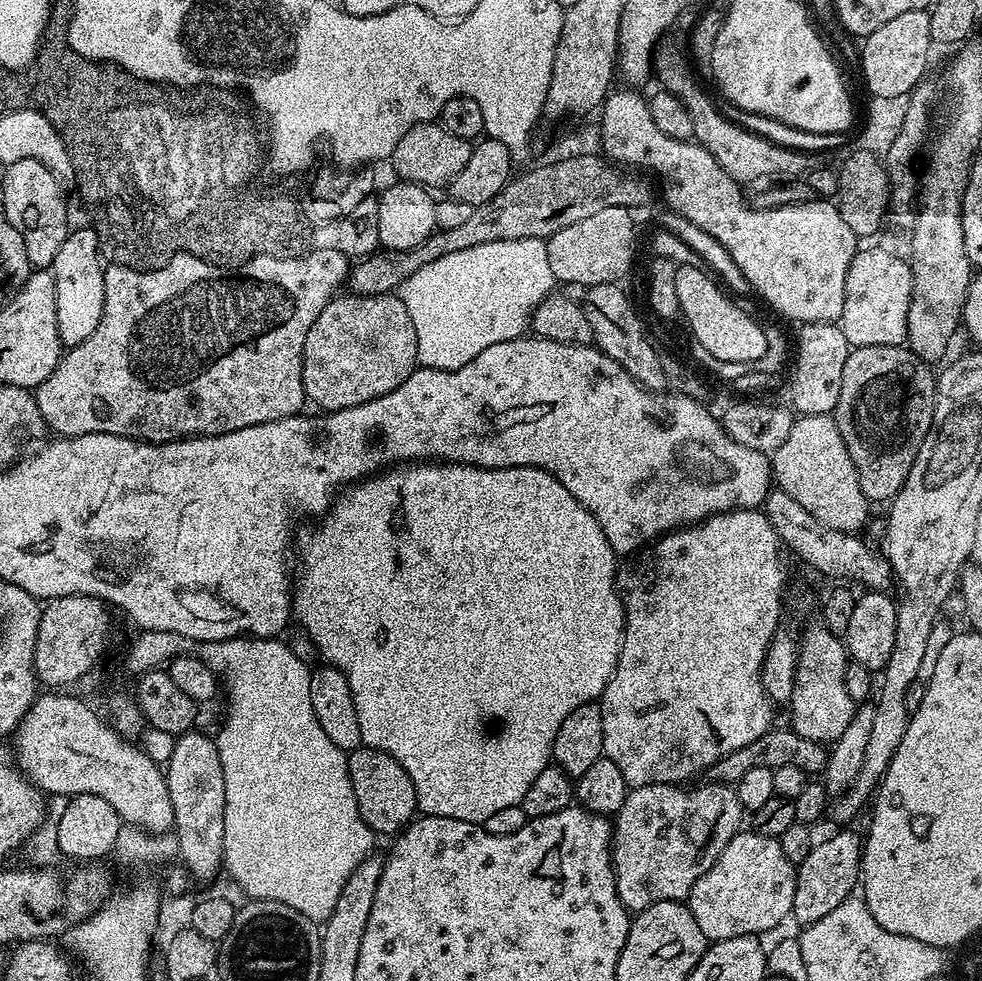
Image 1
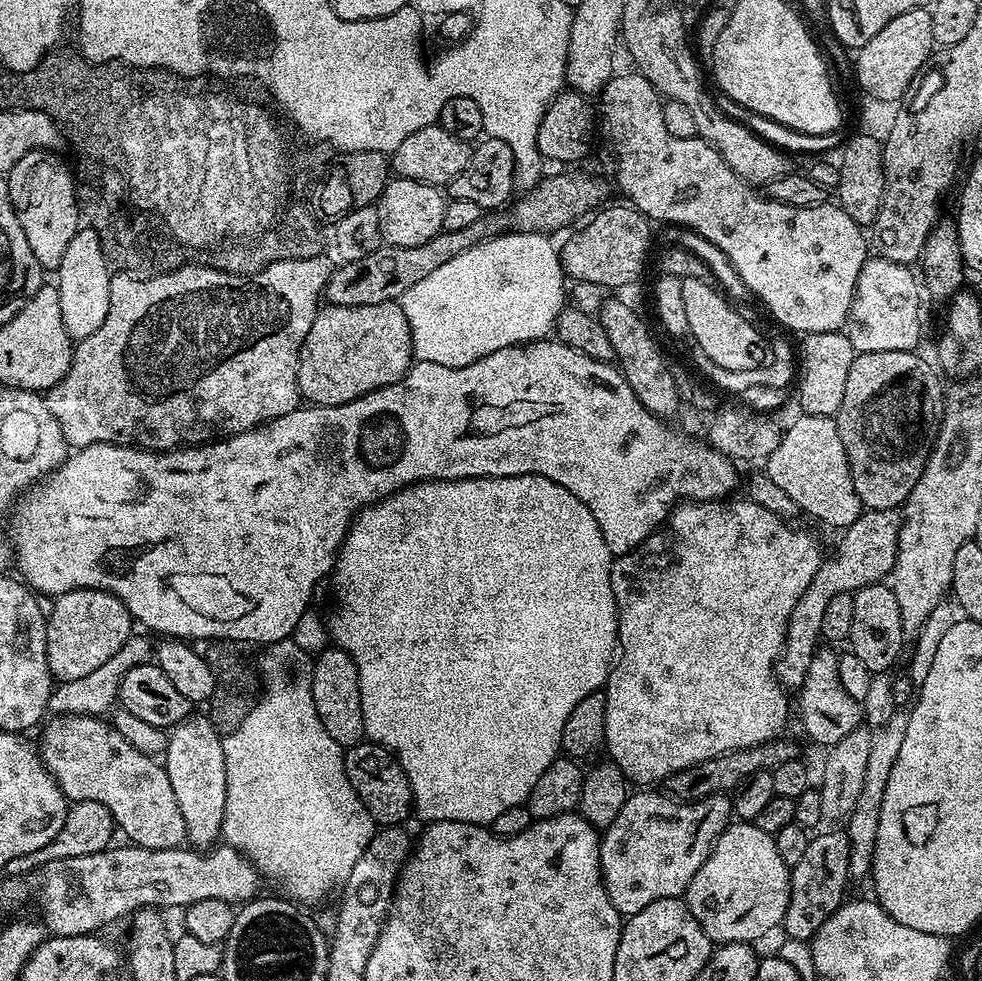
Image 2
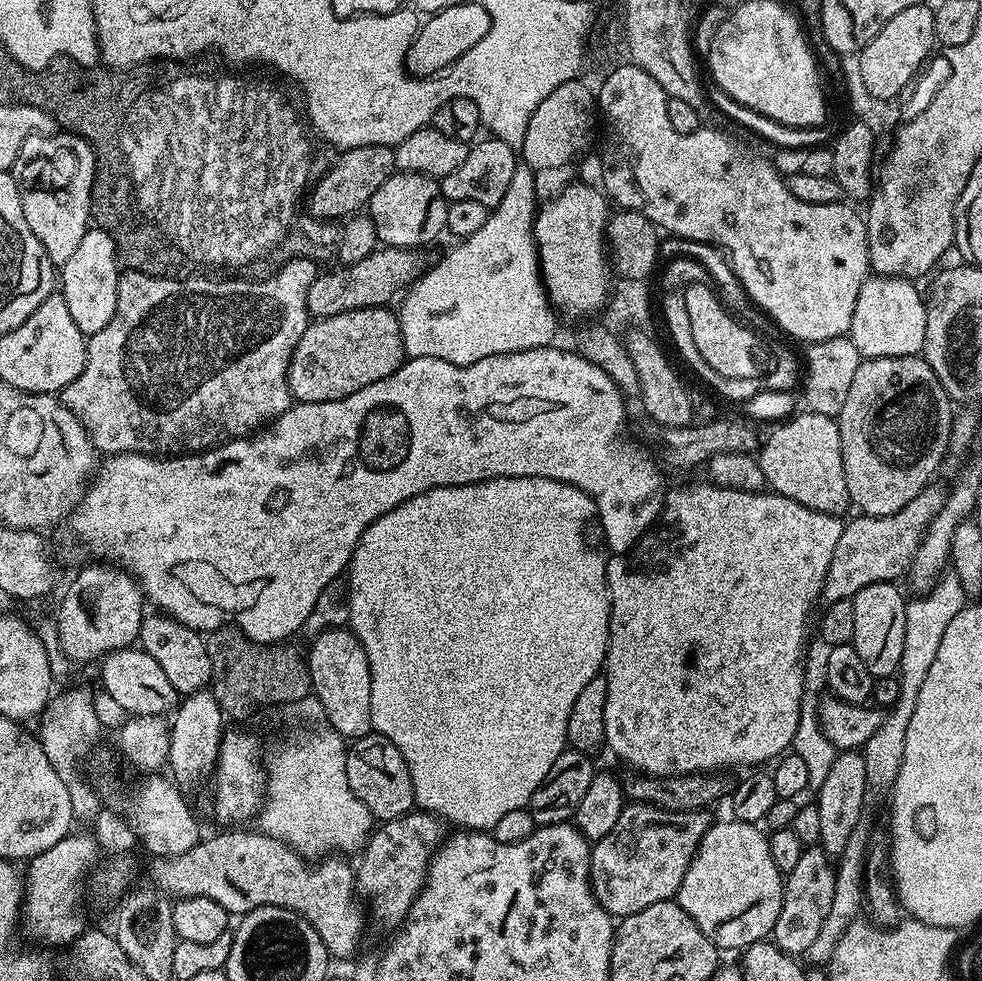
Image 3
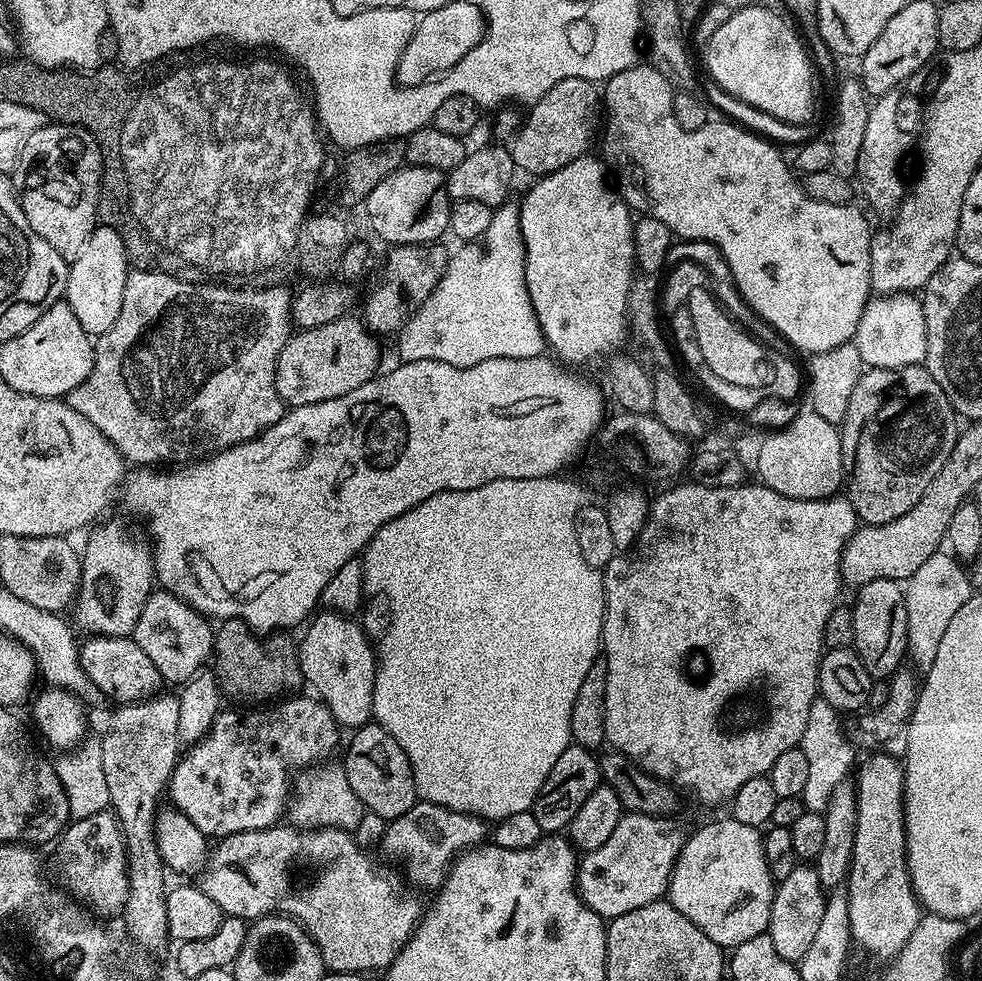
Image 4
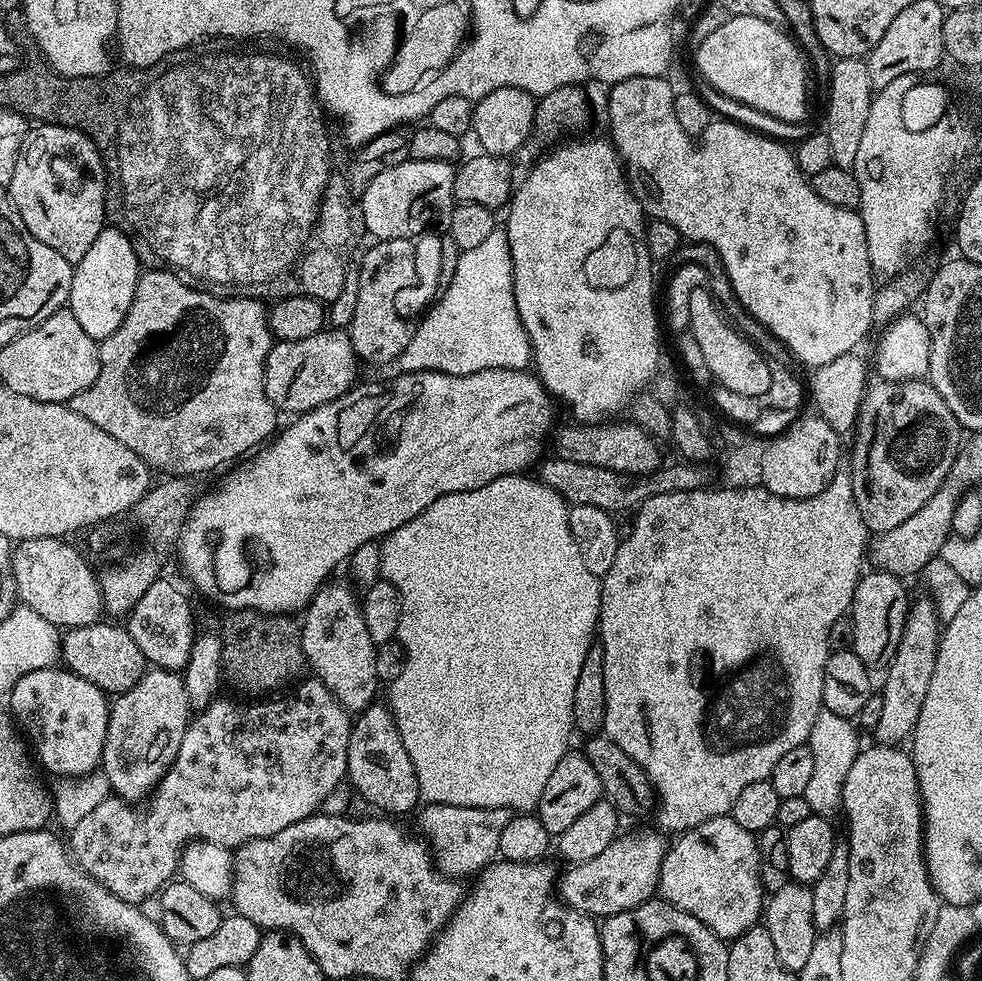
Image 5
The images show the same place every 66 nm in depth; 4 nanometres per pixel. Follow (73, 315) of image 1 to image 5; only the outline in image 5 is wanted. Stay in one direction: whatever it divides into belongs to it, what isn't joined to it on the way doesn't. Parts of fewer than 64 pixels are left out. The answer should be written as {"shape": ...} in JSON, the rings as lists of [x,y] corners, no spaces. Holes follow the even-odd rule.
{"shape":[[[105,226],[94,238],[90,250],[82,254],[82,258],[72,270],[72,285],[66,305],[67,311],[78,318],[78,326],[90,334],[90,338],[102,341],[110,338],[118,326],[122,326],[122,318],[130,310],[130,302],[134,302],[134,290],[138,286],[138,278],[142,271],[140,257],[137,256],[130,238],[122,230]]]}

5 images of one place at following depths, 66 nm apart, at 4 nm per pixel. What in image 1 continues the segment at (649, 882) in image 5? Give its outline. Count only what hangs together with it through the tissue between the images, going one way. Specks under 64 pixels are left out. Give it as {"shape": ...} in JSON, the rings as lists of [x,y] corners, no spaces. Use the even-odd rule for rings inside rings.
{"shape":[[[703,782],[697,788],[684,789],[679,783],[651,784],[629,791],[614,816],[614,847],[612,863],[616,870],[616,889],[620,901],[629,913],[646,910],[654,902],[663,900],[687,901],[694,886],[720,856],[720,852],[741,831],[740,819],[746,816],[736,797],[735,787]]]}

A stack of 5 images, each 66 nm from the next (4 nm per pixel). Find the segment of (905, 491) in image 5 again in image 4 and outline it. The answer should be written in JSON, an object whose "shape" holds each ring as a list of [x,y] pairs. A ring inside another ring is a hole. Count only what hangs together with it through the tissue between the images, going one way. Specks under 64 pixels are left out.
{"shape":[[[915,364],[905,368],[868,368],[861,372],[846,418],[840,428],[840,441],[846,461],[846,495],[864,524],[885,524],[902,518],[934,482],[934,474],[946,466],[958,435],[958,417],[942,386],[934,382],[927,367]]]}

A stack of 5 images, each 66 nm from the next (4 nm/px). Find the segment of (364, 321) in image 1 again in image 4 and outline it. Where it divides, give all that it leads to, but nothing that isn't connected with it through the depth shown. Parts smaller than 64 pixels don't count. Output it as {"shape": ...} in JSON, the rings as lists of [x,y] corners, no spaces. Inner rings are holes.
{"shape":[[[347,314],[324,326],[289,335],[276,363],[276,389],[288,408],[342,398],[377,375],[381,341],[365,327],[363,319],[351,318]]]}

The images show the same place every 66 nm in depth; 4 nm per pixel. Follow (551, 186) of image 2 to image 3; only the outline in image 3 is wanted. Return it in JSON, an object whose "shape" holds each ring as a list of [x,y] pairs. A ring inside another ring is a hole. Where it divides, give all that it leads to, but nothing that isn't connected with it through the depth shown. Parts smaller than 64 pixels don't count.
{"shape":[[[380,246],[361,262],[341,265],[332,272],[319,273],[307,291],[307,310],[311,317],[333,317],[350,310],[378,308],[412,287],[433,263],[428,250]]]}

